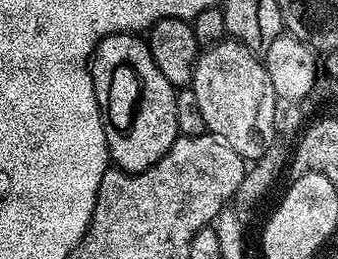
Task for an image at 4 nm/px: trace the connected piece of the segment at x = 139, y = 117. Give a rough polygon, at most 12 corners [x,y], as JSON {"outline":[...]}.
{"outline":[[136,33],[90,74],[111,162],[152,167],[180,130],[177,88]]}

